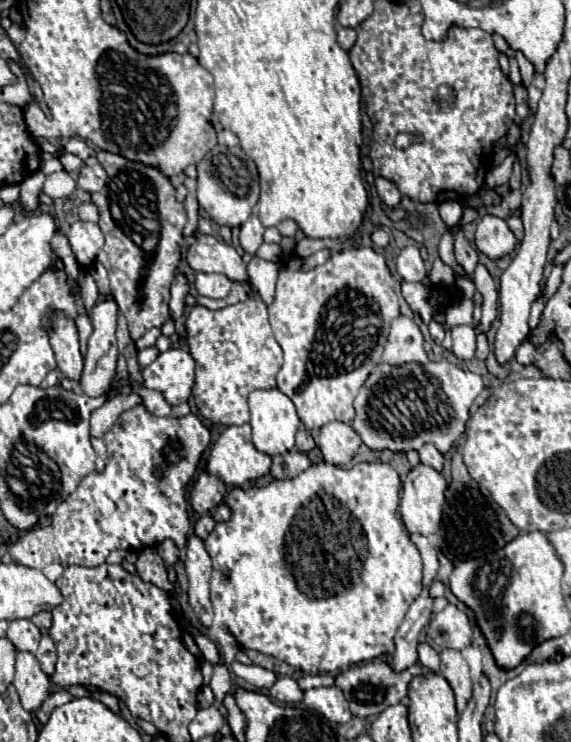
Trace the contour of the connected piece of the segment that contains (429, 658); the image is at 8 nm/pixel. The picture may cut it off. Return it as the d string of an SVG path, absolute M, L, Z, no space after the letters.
M419 643L417 651L419 651L419 663L429 671L439 673L439 655L427 643Z

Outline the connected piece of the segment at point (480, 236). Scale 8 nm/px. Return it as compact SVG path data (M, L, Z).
M485 215L477 223L475 245L487 257L491 257L491 259L503 257L503 255L507 255L507 253L511 253L515 249L515 243L517 243L515 235L507 227L505 219L499 219L499 217L493 217L493 215Z

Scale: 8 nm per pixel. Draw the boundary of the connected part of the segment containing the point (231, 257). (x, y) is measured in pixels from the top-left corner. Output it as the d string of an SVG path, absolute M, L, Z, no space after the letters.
M195 235L193 245L189 245L187 263L195 271L203 273L223 273L229 279L237 281L249 281L245 275L245 263L241 255L227 243L215 239L213 235Z

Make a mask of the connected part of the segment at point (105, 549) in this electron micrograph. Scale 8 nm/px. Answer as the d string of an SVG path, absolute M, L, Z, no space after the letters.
M135 405L121 413L119 421L103 437L109 453L109 461L103 473L89 473L65 503L51 515L55 529L55 549L63 565L97 567L109 563L107 555L115 549L141 549L143 545L157 547L163 539L173 539L177 547L185 547L189 531L189 515L185 491L191 483L199 459L211 443L211 433L193 415L185 417L155 417L143 405Z

